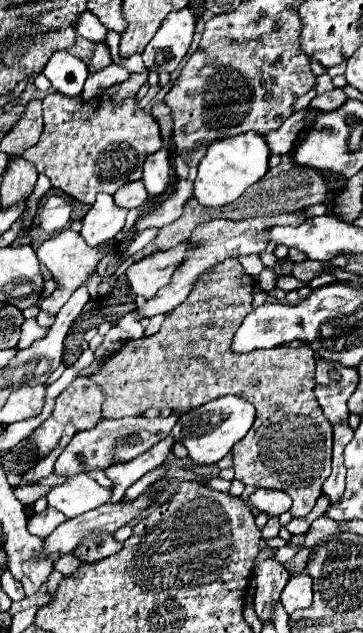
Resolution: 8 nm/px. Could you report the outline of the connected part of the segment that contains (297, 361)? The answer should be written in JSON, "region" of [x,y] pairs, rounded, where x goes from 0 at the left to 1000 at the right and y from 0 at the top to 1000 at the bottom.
{"region":[[[620,409],[614,415],[598,417],[587,425],[576,425],[548,436],[537,447],[537,457],[526,463],[526,469],[515,471],[515,476],[504,476],[499,482],[488,482],[471,494],[460,494],[460,504],[449,507],[444,513],[444,523],[416,529],[416,532],[394,532],[394,536],[377,536],[377,539],[350,539],[333,555],[300,561],[267,589],[256,589],[245,599],[267,608],[284,611],[289,618],[289,633],[284,633],[284,659],[289,662],[333,662],[333,659],[377,659],[377,656],[394,656],[405,646],[416,643],[433,643],[433,646],[449,646],[449,643],[466,643],[477,652],[515,652],[581,630],[603,630],[603,627],[620,627],[620,624],[653,624],[653,627],[669,627],[680,633],[691,633],[708,646],[708,659],[702,659],[702,671],[686,678],[680,690],[669,690],[669,697],[653,697],[647,700],[647,709],[642,709],[642,741],[647,741],[647,757],[669,760],[675,766],[697,766],[697,769],[741,769],[741,773],[769,773],[769,776],[785,776],[802,788],[807,788],[807,798],[802,798],[802,814],[807,817],[835,817],[846,814],[879,779],[884,779],[884,763],[906,754],[912,747],[912,671],[901,668],[890,649],[879,646],[879,637],[868,633],[868,624],[862,624],[862,611],[868,611],[868,558],[851,545],[829,545],[824,551],[807,551],[807,548],[752,548],[752,551],[702,551],[691,558],[647,558],[636,551],[636,539],[642,539],[642,529],[653,523],[653,517],[664,513],[664,507],[702,488],[697,485],[697,450],[686,447],[691,438],[675,431],[675,425],[664,422],[664,415],[653,409]]]}

